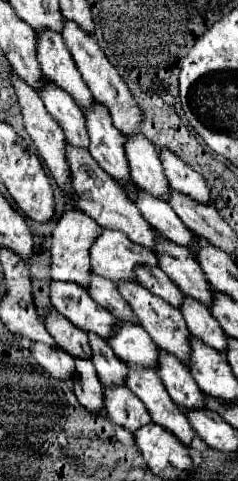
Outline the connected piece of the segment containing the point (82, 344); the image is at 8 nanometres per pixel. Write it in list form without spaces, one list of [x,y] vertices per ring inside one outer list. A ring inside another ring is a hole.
[[[50,310],[44,322],[46,322],[48,332],[56,340],[56,344],[60,348],[68,350],[68,354],[72,354],[72,358],[90,358],[92,356],[92,348],[88,344],[88,334],[84,330],[78,330],[76,326],[72,326],[68,322],[68,318],[56,314],[56,310]]]

